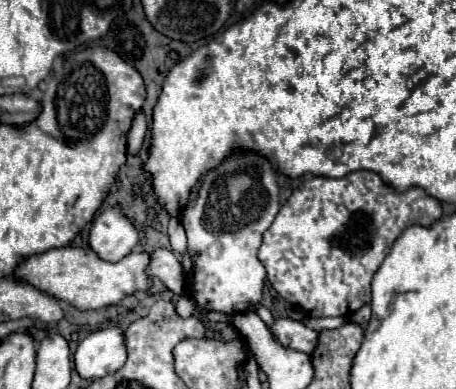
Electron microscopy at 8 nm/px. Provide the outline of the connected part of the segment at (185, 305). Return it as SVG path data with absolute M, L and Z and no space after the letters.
M183 295L175 304L175 309L179 316L187 318L193 316L198 307L193 298L187 295Z

